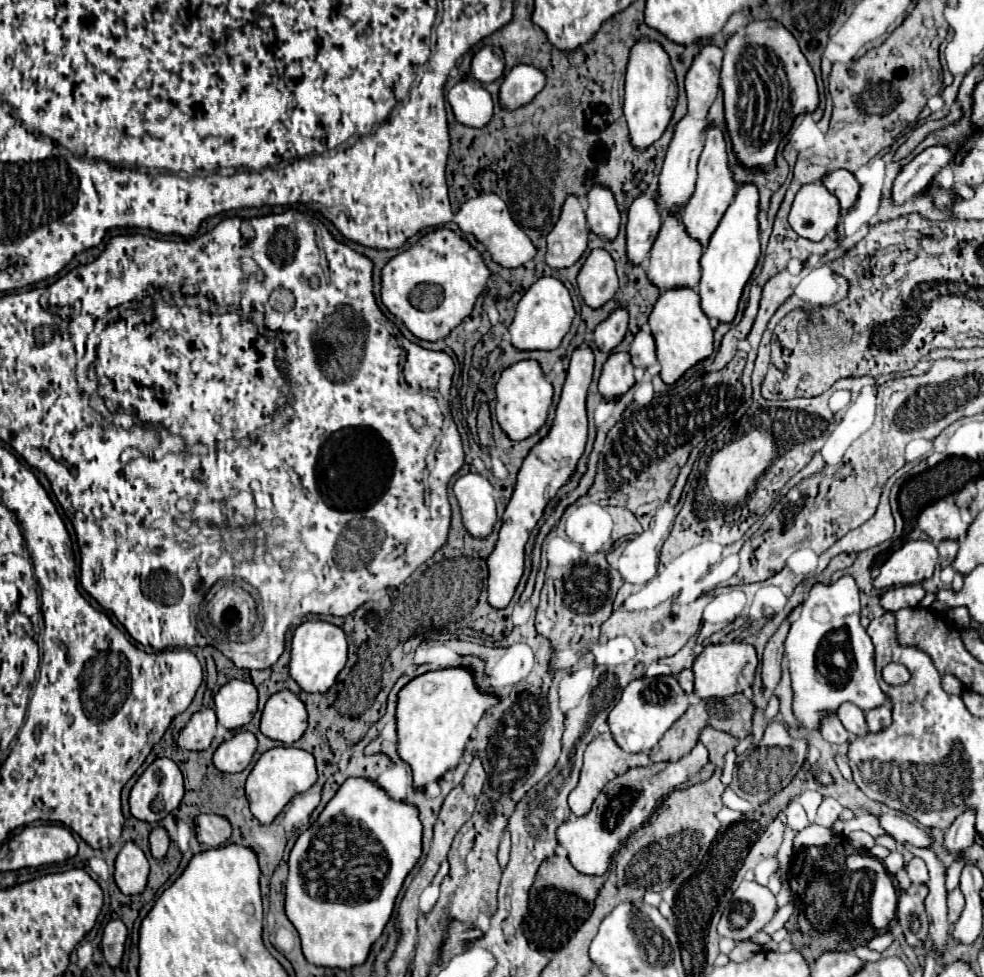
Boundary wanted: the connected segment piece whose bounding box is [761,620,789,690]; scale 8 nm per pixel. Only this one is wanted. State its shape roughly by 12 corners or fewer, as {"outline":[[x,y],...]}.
{"outline":[[785,620],[763,652],[763,690],[773,690],[781,678]]}

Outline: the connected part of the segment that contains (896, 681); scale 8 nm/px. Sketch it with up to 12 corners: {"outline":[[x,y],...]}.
{"outline":[[891,662],[883,668],[883,680],[891,686],[909,682],[903,664]]}

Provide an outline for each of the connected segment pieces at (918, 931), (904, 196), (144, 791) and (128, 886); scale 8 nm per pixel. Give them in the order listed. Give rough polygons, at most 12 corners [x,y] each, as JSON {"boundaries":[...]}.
{"boundaries":[[[925,884],[899,890],[897,922],[909,946],[927,938]],[[935,144],[903,164],[893,180],[893,204],[905,204],[953,158]],[[157,758],[131,788],[131,814],[161,822],[183,798],[183,776]],[[125,842],[115,860],[123,894],[139,894],[149,862],[135,842]]]}

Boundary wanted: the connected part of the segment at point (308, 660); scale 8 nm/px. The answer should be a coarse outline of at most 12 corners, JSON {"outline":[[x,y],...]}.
{"outline":[[323,620],[297,626],[291,678],[327,692],[347,662],[345,632]]}

